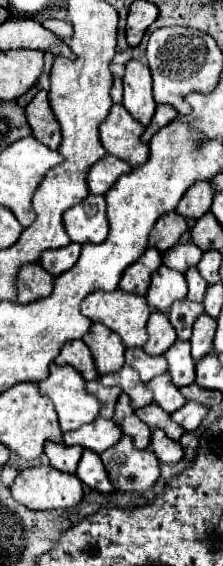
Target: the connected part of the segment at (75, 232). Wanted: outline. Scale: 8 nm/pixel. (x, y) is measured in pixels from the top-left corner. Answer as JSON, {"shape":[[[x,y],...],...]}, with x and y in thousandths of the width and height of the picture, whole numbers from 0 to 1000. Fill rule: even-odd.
{"shape":[[[399,345],[283,376],[283,398],[336,429],[462,429],[489,415],[471,352],[453,345]]]}

